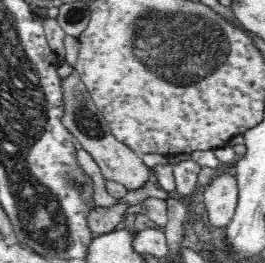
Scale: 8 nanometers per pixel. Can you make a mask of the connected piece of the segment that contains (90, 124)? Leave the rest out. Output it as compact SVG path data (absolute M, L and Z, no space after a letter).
M72 73L67 78L62 79L62 86L64 87L64 99L66 99L67 106L63 120L64 125L82 144L83 149L93 157L104 178L120 182L122 186L126 186L128 192L142 190L144 184L150 182L150 170L142 161L141 156L114 137L108 121L92 102L87 88L82 84L78 75Z

